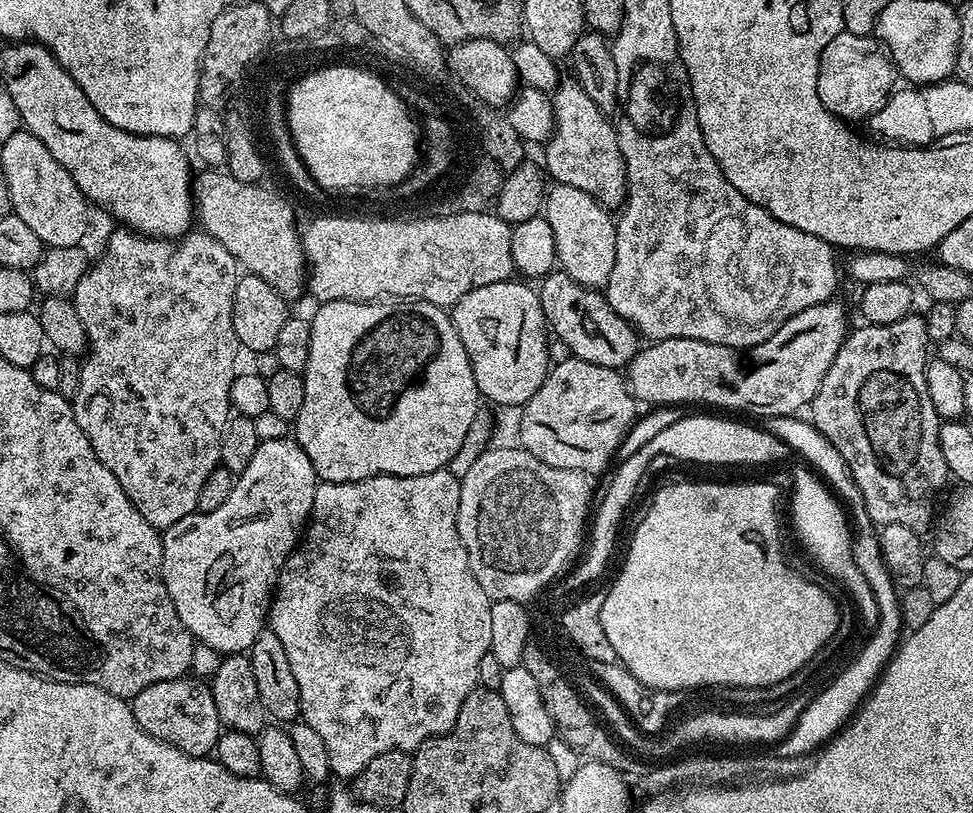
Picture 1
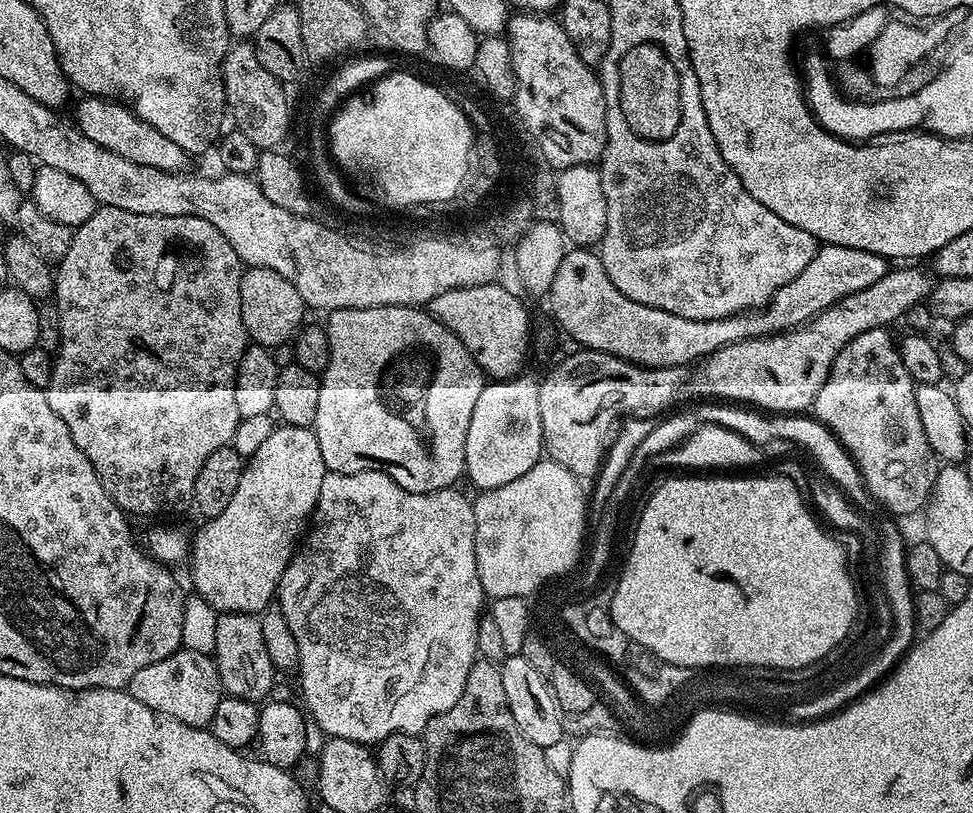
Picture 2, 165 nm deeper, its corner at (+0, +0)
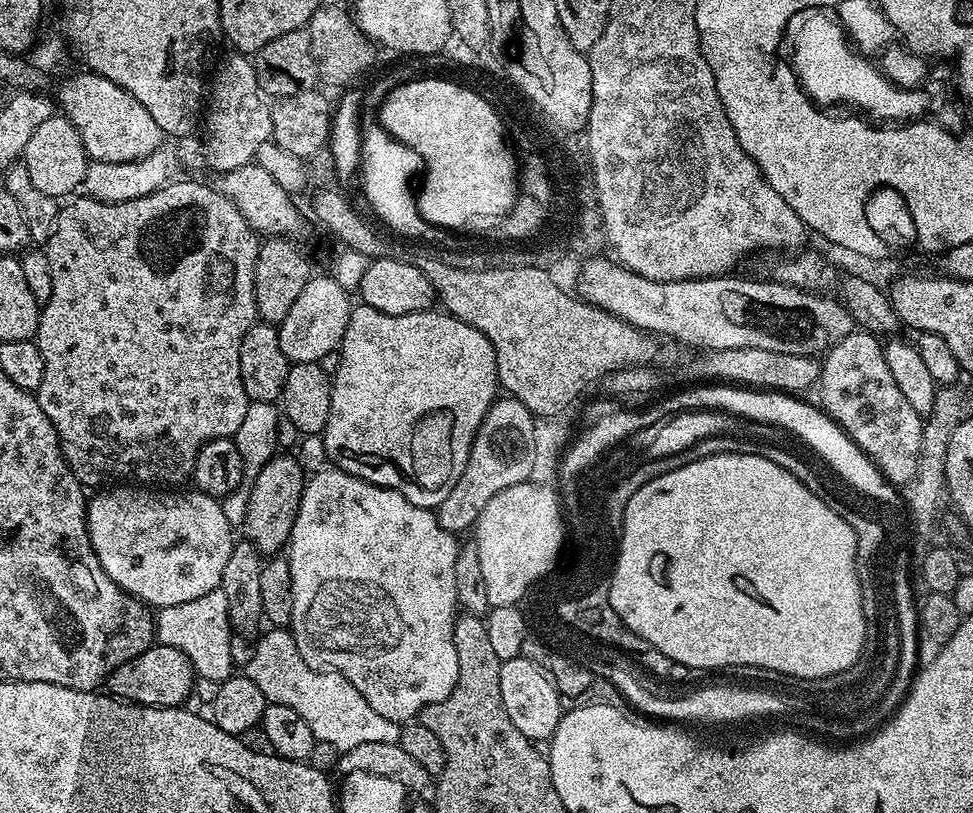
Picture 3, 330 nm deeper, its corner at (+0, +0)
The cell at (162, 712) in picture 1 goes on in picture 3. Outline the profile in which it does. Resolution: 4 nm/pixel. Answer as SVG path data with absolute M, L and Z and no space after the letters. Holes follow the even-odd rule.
M156 642L147 648L138 658L130 658L130 662L122 662L106 681L107 695L115 696L130 704L144 704L147 708L178 708L185 703L184 699L192 692L192 683L198 677L186 654L174 650L172 646Z

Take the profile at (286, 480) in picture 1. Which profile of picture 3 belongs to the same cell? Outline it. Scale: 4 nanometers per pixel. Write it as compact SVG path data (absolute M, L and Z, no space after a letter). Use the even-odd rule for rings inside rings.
M277 454L255 473L253 480L256 481L252 484L252 493L246 496L248 516L242 528L248 531L247 539L256 545L257 551L261 554L276 554L287 545L292 536L294 518L306 483L306 472L300 469L294 457Z

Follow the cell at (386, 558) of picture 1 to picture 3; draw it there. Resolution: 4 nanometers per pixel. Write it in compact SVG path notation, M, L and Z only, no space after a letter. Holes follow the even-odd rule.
M335 466L327 467L307 477L294 518L292 536L286 545L290 578L294 590L294 614L290 631L302 658L312 668L344 675L350 685L358 690L358 694L366 698L366 702L382 718L408 722L419 717L420 711L426 706L434 702L442 702L452 693L458 682L458 650L454 646L454 630L458 615L456 587L454 586L454 558L458 554L460 544L453 533L447 532L439 525L433 509L414 506L414 502L410 502L392 488L371 484L368 480L352 476L349 472L344 472Z

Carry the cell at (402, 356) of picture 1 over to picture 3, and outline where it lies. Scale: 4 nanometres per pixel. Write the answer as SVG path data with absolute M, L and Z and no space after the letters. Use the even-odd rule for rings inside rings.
M363 302L357 303L351 309L349 322L346 324L344 337L338 347L340 361L336 375L332 377L332 397L330 398L330 418L326 422L322 433L324 448L333 465L357 476L368 480L371 484L377 484L383 488L392 488L398 494L402 494L414 506L437 509L450 490L454 488L459 475L466 466L470 454L472 440L475 438L484 416L490 410L493 401L498 396L498 381L496 378L496 355L494 346L480 333L477 328L462 322L458 318L449 316L443 310L429 310L426 312L411 312L395 316L394 314L382 314Z

